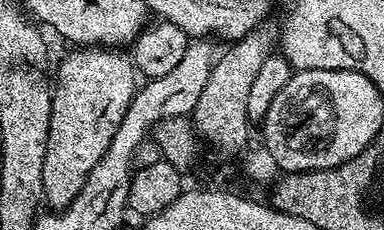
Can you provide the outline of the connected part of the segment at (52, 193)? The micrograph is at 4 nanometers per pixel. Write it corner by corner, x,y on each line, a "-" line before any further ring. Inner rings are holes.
82,46
77,50
70,50
66,57
58,64
58,85
52,88
50,129
47,134
47,150
43,164
43,190
45,203
50,203
54,210
67,208
80,194
86,176
102,158
104,158
112,136
122,125
124,114
132,102
136,91
134,76
136,69
131,57
125,51
101,46

